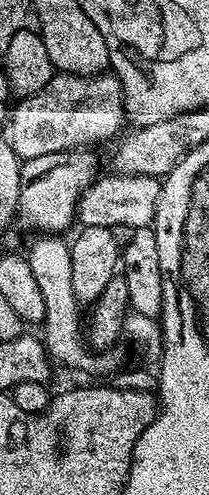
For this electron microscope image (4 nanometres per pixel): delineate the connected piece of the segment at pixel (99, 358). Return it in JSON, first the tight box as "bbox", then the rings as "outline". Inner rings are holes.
{"bbox":[27,235,121,379],"outline":[[[41,235],[38,241],[27,252],[27,260],[31,267],[31,275],[35,275],[35,283],[39,283],[39,291],[43,294],[45,319],[43,322],[43,340],[45,352],[52,364],[66,365],[66,370],[83,370],[95,379],[101,379],[117,373],[121,368],[121,359],[116,352],[96,352],[87,348],[83,340],[83,317],[77,314],[79,302],[71,287],[71,255],[70,242],[57,235]]]}

